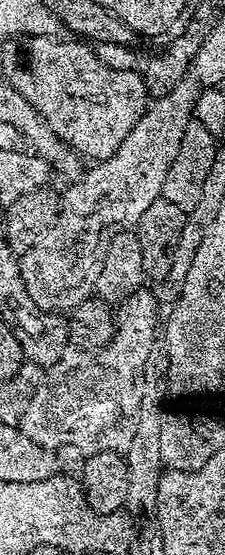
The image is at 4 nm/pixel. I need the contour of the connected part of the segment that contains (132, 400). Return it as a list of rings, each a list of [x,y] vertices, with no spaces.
[[[144,286],[123,297],[115,308],[112,341],[95,353],[96,360],[90,361],[89,364],[80,364],[77,368],[62,373],[60,381],[44,380],[33,387],[29,412],[24,416],[23,423],[32,424],[31,437],[38,448],[45,450],[69,448],[70,451],[77,452],[77,457],[83,458],[103,452],[123,454],[130,446],[130,438],[134,438],[134,426],[138,422],[137,376],[144,362],[145,352],[154,347],[152,338],[158,334],[158,328],[156,332],[158,309],[153,293]]]

